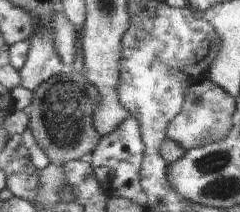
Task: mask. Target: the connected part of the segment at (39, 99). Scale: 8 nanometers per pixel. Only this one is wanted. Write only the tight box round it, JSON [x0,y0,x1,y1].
[25,67,101,166]

